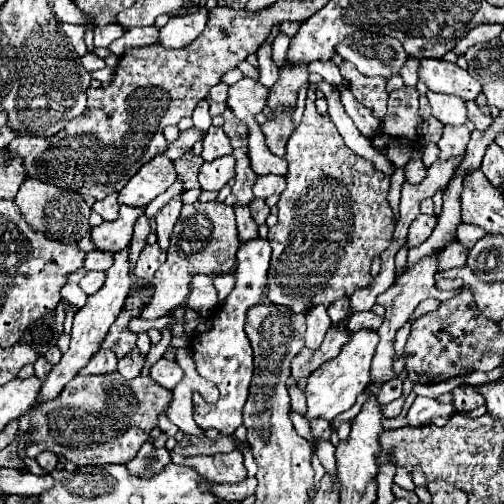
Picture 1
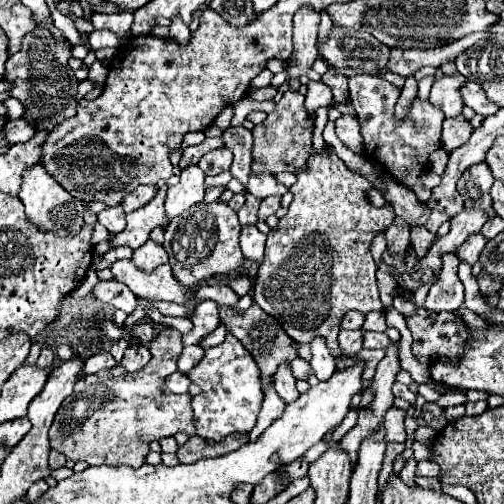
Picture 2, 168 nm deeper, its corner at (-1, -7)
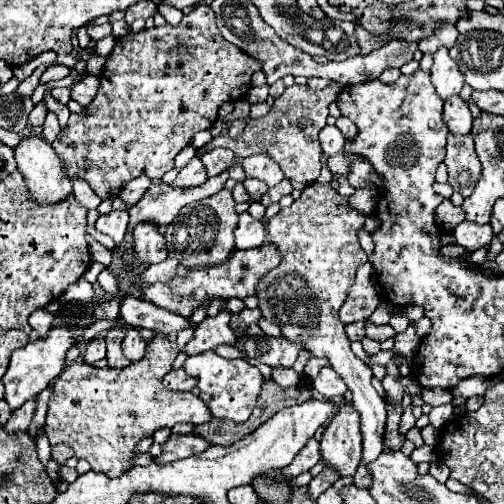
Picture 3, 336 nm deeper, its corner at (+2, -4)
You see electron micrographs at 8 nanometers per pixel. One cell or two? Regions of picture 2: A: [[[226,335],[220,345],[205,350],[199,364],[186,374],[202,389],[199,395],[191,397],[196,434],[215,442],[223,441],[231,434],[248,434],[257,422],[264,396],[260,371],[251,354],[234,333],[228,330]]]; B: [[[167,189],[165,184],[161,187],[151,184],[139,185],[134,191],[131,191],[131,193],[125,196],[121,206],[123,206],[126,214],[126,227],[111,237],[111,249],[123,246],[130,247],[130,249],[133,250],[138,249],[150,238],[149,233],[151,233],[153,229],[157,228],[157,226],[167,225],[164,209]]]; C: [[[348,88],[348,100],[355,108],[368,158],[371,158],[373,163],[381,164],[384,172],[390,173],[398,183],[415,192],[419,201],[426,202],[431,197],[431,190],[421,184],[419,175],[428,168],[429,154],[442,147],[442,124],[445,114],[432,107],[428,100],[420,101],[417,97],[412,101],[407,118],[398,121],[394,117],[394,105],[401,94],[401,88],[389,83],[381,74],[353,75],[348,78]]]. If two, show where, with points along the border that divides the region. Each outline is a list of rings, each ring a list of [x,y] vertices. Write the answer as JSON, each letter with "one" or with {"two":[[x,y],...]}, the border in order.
{"A":"one","B":{"two":[[158,187],[155,196],[144,206],[126,214]]},"C":"one"}

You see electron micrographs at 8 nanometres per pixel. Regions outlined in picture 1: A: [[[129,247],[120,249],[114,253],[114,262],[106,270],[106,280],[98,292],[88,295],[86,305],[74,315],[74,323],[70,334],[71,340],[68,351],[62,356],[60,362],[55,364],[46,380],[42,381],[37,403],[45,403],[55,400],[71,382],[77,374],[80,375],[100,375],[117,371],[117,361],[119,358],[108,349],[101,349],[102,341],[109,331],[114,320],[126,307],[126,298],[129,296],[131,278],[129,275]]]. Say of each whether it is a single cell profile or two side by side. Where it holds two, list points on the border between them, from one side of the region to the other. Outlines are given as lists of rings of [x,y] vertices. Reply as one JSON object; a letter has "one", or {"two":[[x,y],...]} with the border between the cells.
{"A":{"two":[[100,349],[89,358],[79,370],[79,373]]}}

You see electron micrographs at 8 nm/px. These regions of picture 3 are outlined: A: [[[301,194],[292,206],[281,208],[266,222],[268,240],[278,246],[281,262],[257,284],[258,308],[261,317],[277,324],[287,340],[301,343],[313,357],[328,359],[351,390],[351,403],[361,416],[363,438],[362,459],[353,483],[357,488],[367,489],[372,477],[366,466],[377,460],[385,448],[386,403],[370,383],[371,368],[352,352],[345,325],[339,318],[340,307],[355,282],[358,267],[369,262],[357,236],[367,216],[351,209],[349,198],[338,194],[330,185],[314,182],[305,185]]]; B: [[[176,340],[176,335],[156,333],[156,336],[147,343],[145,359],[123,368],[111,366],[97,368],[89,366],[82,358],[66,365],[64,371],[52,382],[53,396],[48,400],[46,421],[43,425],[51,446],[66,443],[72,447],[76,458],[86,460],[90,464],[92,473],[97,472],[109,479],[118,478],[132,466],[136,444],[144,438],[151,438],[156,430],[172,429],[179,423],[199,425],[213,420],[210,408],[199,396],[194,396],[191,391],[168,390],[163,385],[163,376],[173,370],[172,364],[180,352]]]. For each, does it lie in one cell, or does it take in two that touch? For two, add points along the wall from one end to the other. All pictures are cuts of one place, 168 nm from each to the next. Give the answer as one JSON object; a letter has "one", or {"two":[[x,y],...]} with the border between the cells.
{"A":"one","B":"one"}

